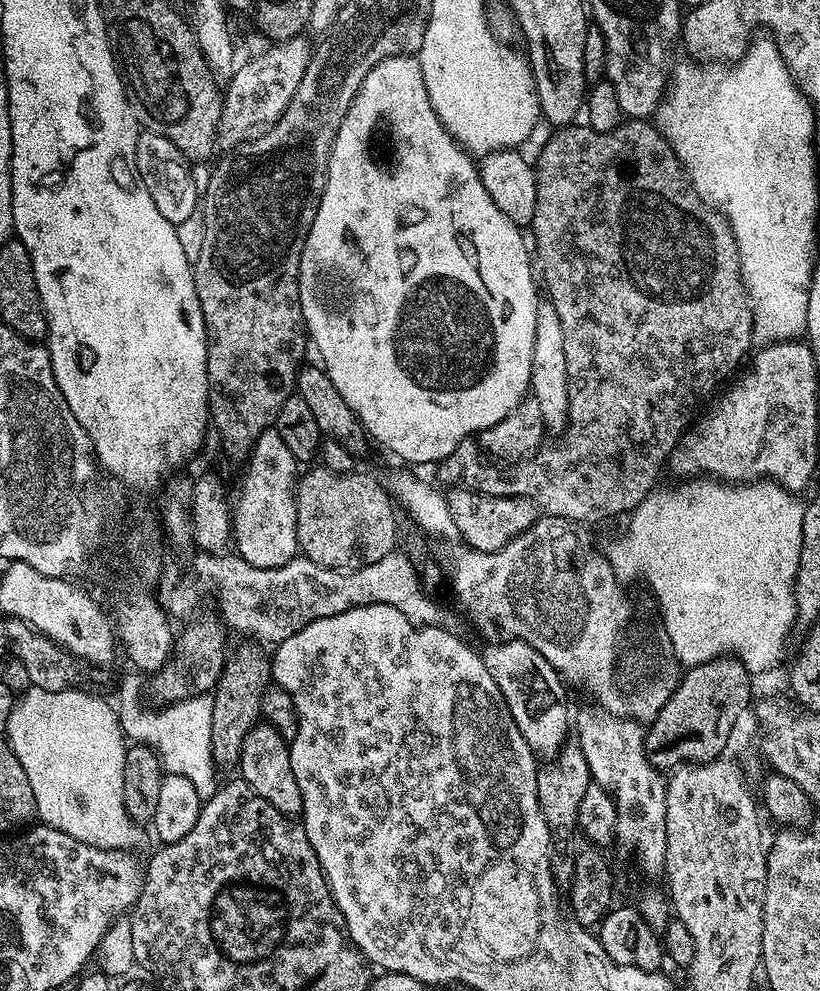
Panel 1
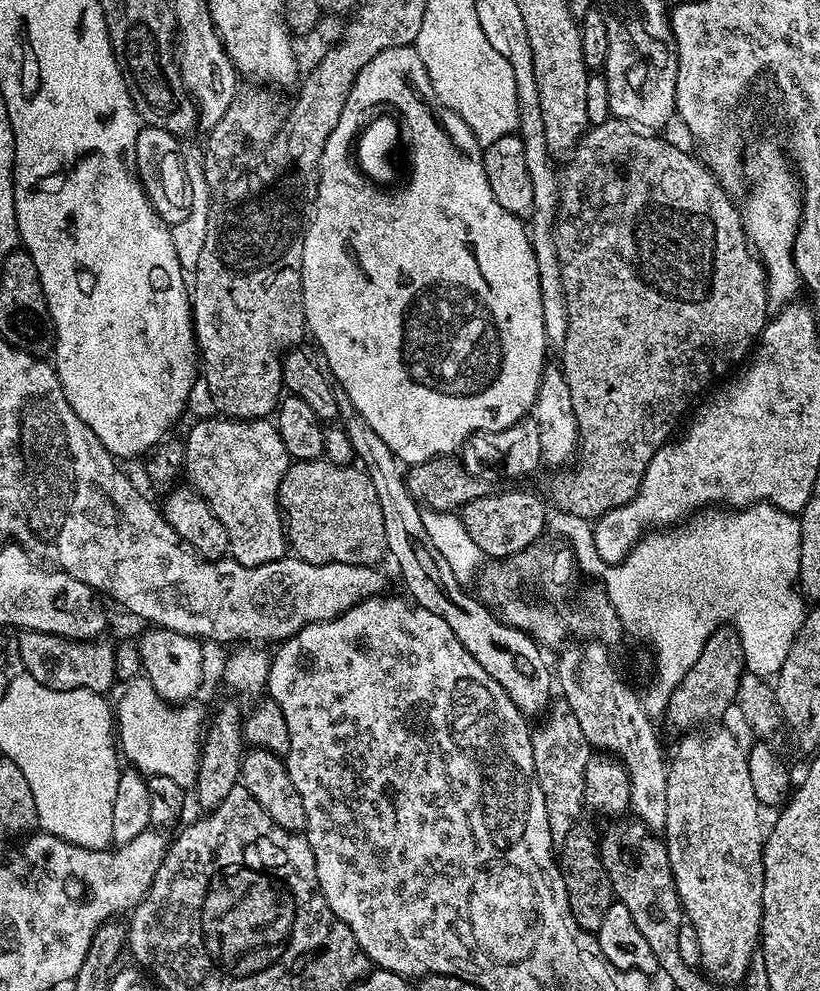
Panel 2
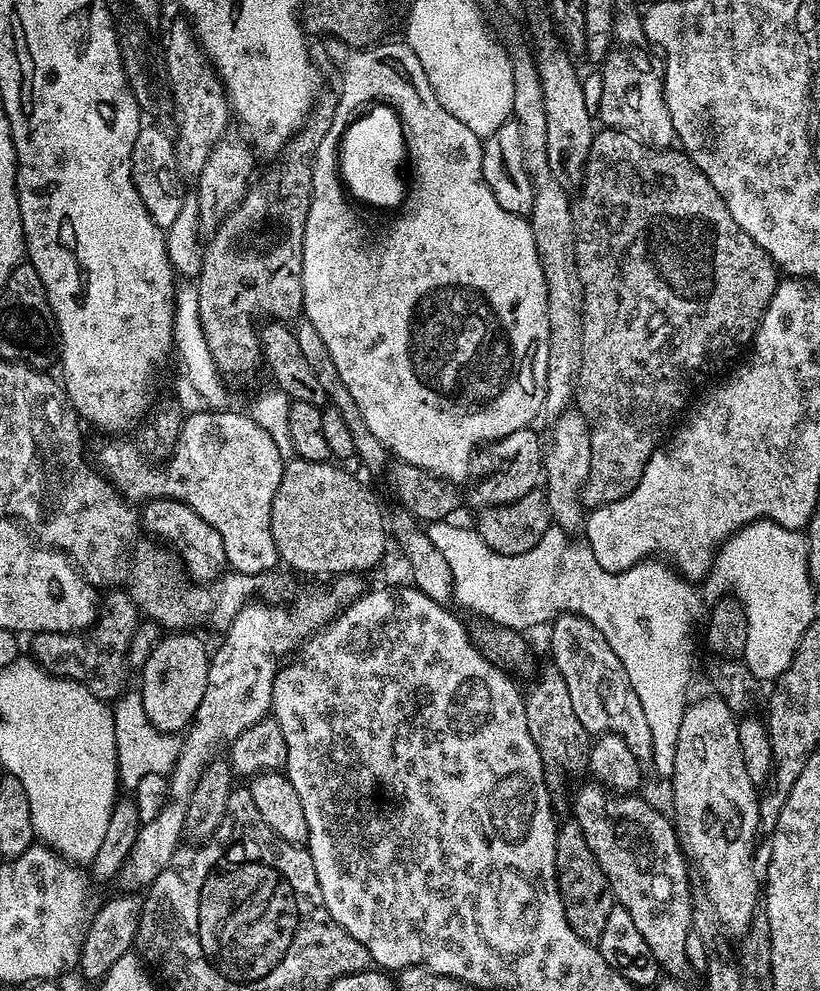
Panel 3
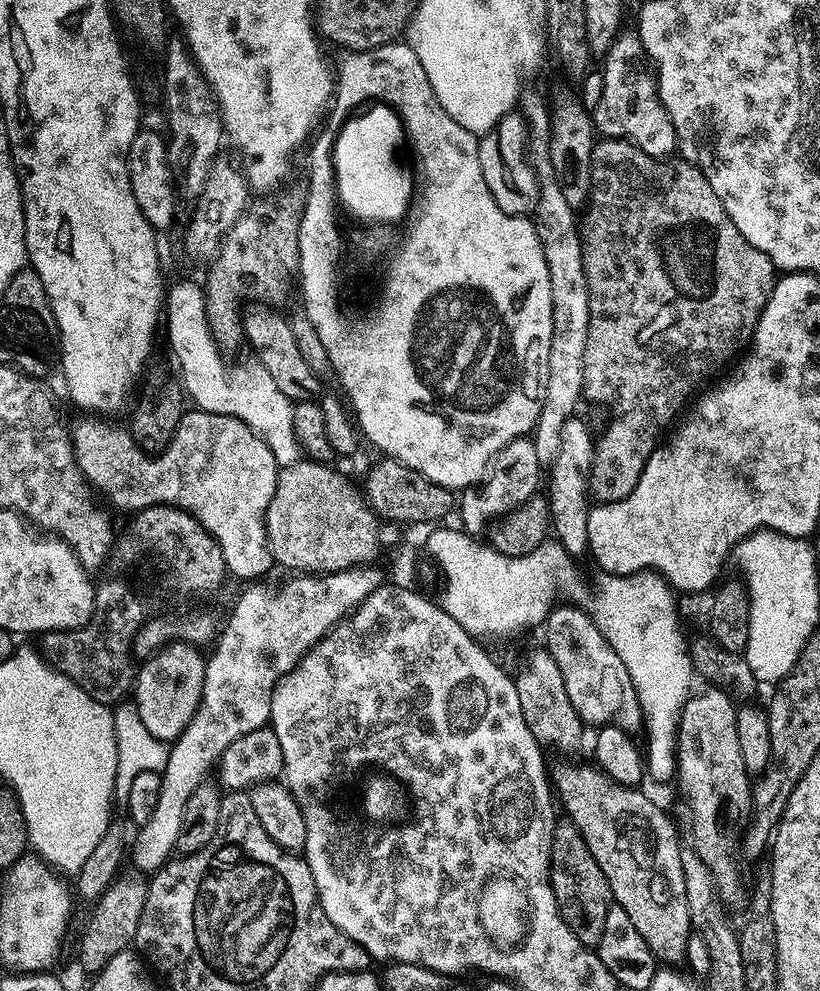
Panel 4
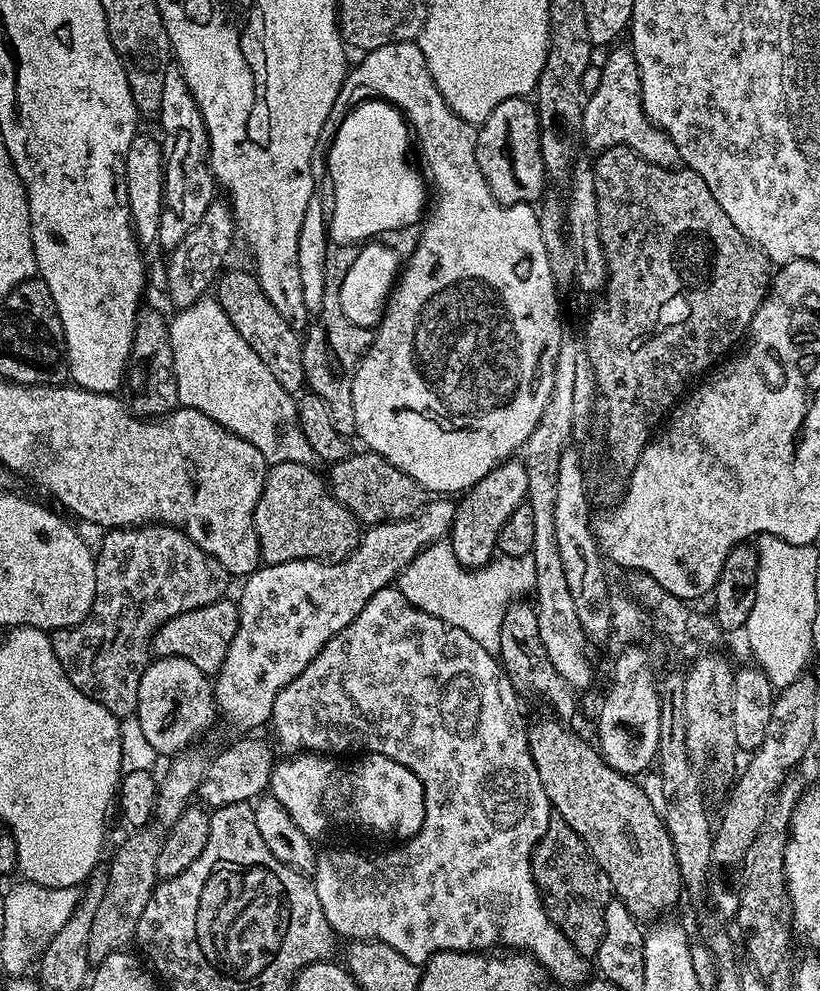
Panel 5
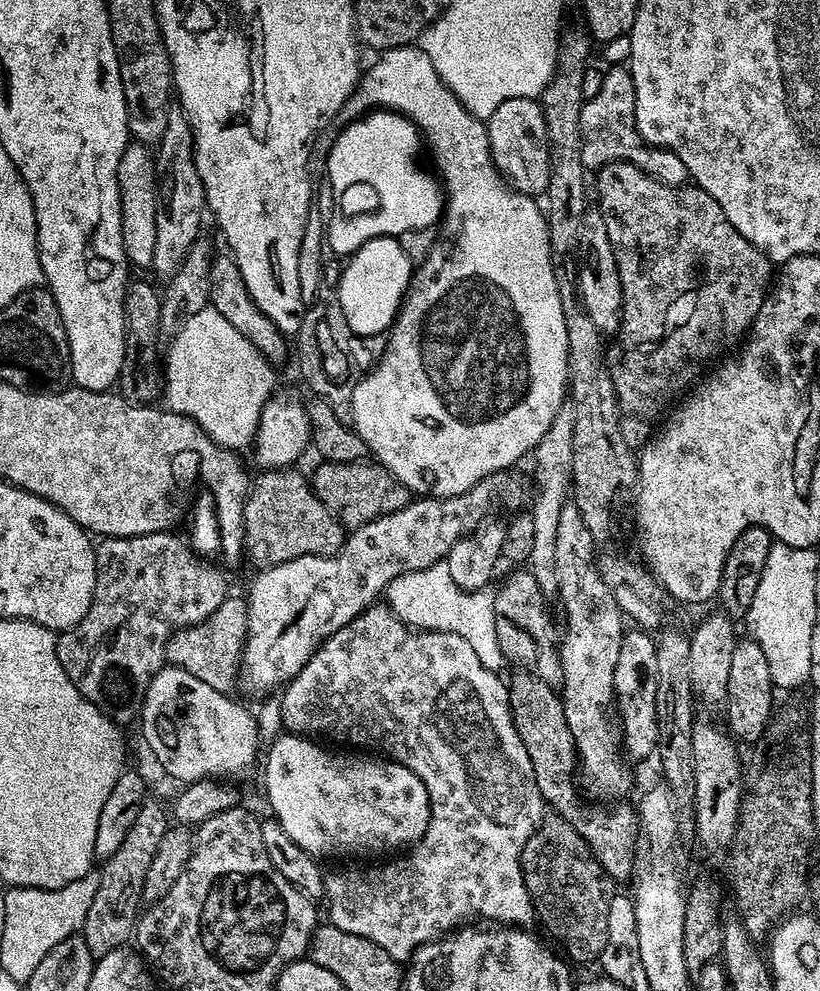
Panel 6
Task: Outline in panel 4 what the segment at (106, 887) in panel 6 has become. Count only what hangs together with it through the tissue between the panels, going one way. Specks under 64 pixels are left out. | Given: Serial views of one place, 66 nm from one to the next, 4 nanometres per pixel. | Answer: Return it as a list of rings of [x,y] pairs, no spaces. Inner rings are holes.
[[[139,870],[121,871],[110,887],[95,901],[92,917],[88,920],[88,929],[84,932],[84,941],[80,944],[80,964],[89,974],[101,972],[114,958],[114,954],[129,951],[136,939],[138,918],[142,918],[142,906],[146,906],[148,880]]]

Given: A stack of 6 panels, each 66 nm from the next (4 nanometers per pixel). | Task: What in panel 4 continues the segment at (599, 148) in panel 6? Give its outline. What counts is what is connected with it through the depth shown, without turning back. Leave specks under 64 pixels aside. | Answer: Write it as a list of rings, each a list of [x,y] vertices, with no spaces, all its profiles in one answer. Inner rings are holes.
[[[621,34],[616,37],[612,49],[602,58],[604,89],[598,106],[590,115],[595,131],[601,137],[613,140],[629,140],[646,154],[654,158],[668,158],[677,151],[674,122],[660,104],[660,93],[656,90],[656,77],[644,57],[644,47],[639,35]]]

